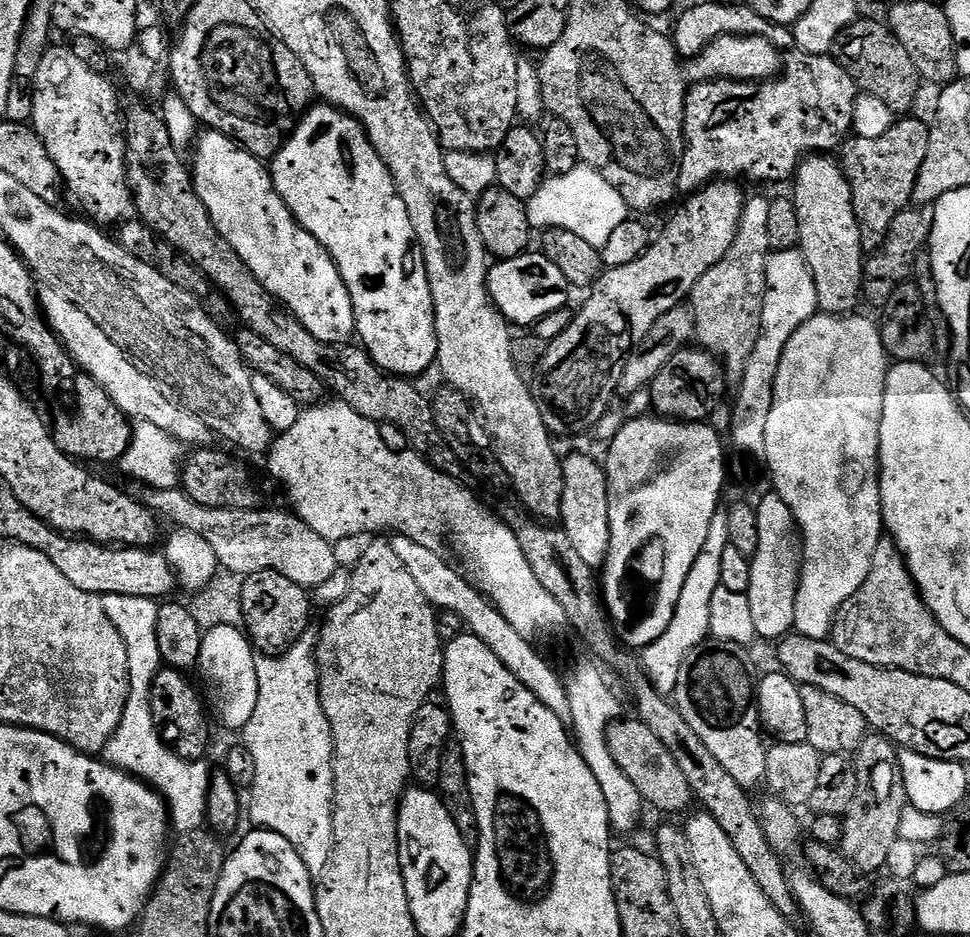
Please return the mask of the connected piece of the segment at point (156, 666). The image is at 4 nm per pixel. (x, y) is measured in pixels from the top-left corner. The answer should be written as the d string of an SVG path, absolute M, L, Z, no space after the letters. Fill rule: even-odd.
M110 594L103 597L106 618L114 622L118 634L122 634L122 642L126 642L126 654L130 662L130 690L126 710L122 714L122 722L118 730L106 742L102 759L105 764L130 772L138 780L144 781L159 792L168 807L170 824L177 833L189 832L205 827L206 798L208 797L208 781L210 768L204 760L183 760L178 758L164 744L160 731L156 729L154 714L150 706L150 690L156 673L162 667L158 650L158 604L150 598L134 598L126 594Z

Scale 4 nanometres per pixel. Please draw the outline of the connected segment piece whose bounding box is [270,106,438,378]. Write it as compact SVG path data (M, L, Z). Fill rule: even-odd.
M313 106L309 108L307 112L299 117L298 123L293 127L292 135L285 139L284 147L280 149L280 153L270 161L270 171L276 192L282 198L282 202L286 202L286 206L292 211L296 221L328 251L330 258L336 264L337 270L340 271L340 277L350 294L352 305L354 306L356 336L370 359L383 372L391 372L393 376L403 376L405 378L418 376L428 366L435 364L438 338L436 337L436 327L434 326L434 306L432 305L432 295L430 294L430 282L424 265L424 255L420 253L420 245L416 242L414 226L410 222L410 214L406 214L406 202L402 202L390 170L374 150L374 146L370 142L370 138L365 134L361 124L353 116L349 116L347 112L341 112L338 108L331 106Z

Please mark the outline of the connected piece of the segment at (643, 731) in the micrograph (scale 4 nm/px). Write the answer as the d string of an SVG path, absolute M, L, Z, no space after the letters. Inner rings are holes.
M621 718L615 720L608 728L608 745L614 762L618 762L622 774L634 782L638 794L644 799L649 809L657 808L660 812L687 813L693 807L694 797L690 790L690 782L686 782L678 762L670 755L670 750L658 742L658 738L640 719Z

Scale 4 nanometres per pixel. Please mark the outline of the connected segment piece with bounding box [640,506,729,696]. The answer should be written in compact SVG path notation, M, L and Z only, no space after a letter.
M725 507L717 508L714 518L711 519L706 543L702 546L701 554L695 559L693 569L686 576L686 583L682 586L678 606L675 607L674 618L662 637L656 639L650 646L644 648L640 654L641 667L650 684L663 696L675 693L679 671L682 662L690 650L707 641L710 626L710 603L714 591L720 588L721 574L719 567L722 564L723 551L729 544L729 512Z

